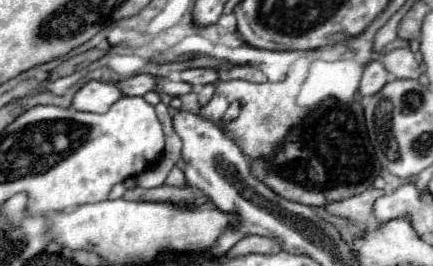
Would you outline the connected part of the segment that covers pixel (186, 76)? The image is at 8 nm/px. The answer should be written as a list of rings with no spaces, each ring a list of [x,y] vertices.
[[[185,69],[185,71],[181,71],[181,81],[189,83],[193,87],[201,87],[207,83],[215,83],[217,71],[215,69]]]

